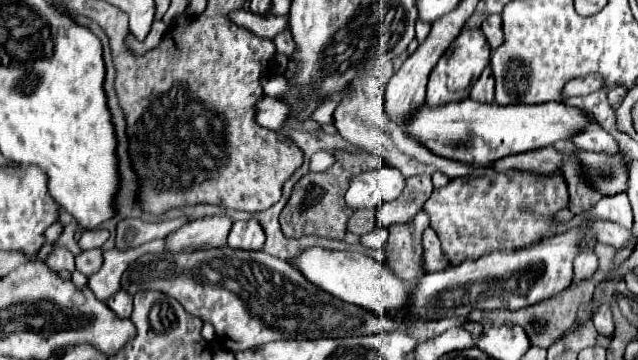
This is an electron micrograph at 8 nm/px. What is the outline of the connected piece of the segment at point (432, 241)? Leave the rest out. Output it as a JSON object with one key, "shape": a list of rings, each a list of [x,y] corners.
{"shape":[[[431,226],[423,232],[423,258],[421,258],[421,266],[425,272],[437,272],[447,268],[447,258],[443,258],[443,250],[439,246],[439,238],[435,234],[435,230],[431,230]]]}

